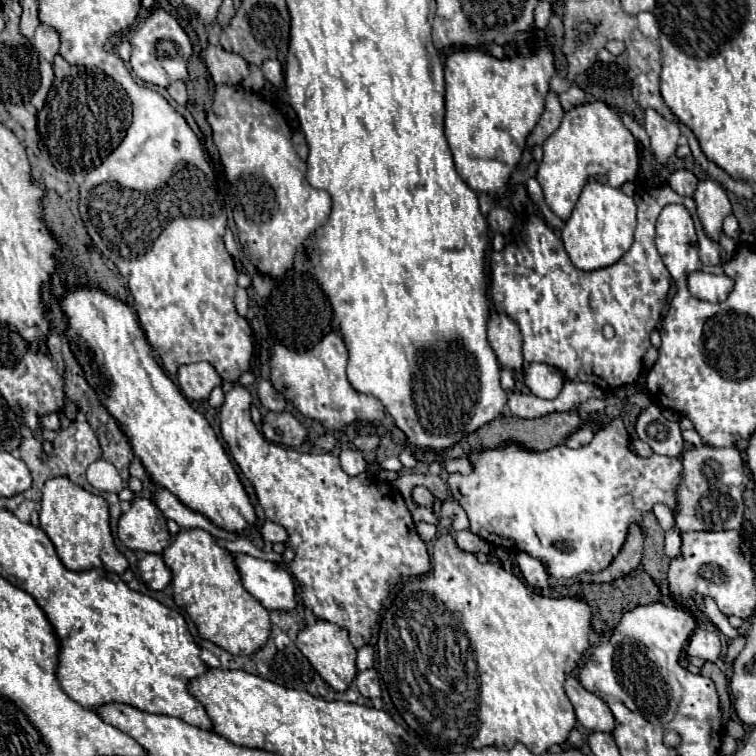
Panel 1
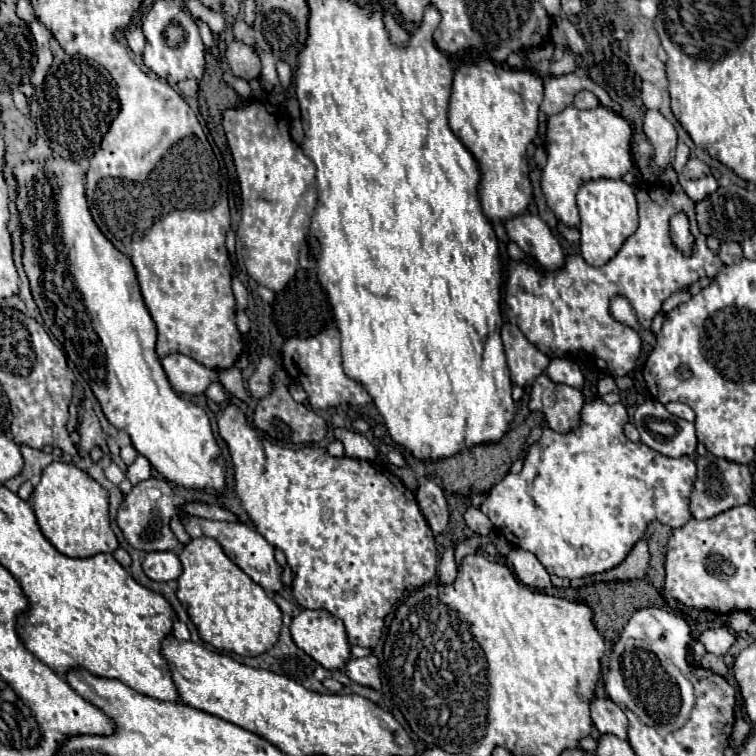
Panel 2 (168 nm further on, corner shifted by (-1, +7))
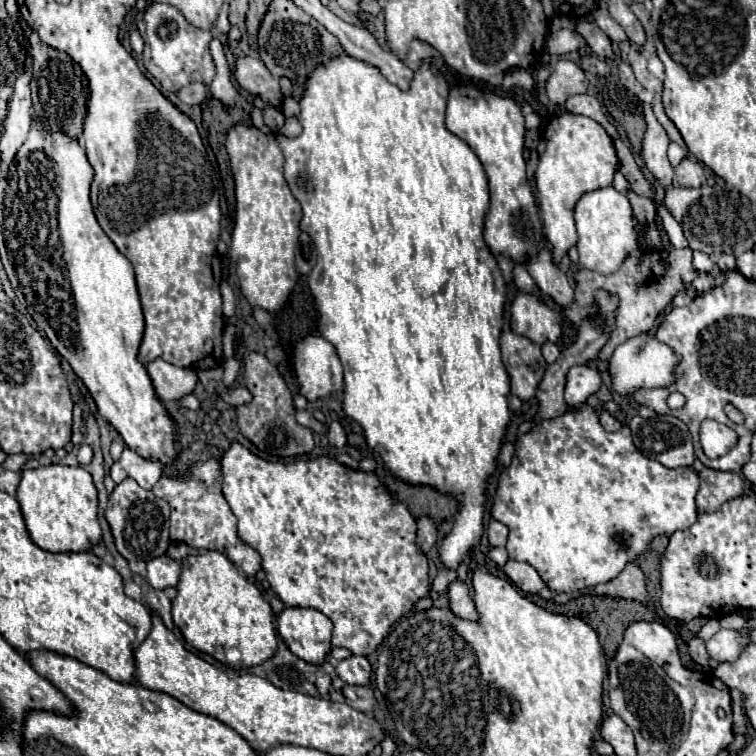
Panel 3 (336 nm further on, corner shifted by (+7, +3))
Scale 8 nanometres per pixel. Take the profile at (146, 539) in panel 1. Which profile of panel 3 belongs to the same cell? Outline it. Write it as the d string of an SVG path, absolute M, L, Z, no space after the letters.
M126 478L124 482L120 482L116 486L116 490L110 494L110 502L108 502L108 508L106 508L106 520L112 528L118 552L126 560L138 558L138 560L144 560L144 562L166 554L168 544L170 544L168 514L170 514L170 506L162 498L154 496L150 490L140 488L136 484L136 480Z

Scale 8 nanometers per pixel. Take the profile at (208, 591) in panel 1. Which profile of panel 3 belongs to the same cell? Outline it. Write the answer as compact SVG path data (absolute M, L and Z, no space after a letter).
M208 550L204 554L190 554L182 560L182 574L176 586L178 594L172 600L174 624L182 630L186 642L196 650L215 658L217 645L223 648L225 664L232 669L250 669L262 664L276 652L276 628L274 612L270 604L262 598L260 590L218 550Z

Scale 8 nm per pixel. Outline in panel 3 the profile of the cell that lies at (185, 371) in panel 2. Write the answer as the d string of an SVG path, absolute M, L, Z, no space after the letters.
M154 360L146 364L146 370L162 402L180 400L182 396L190 394L198 382L198 376L192 368L178 368L166 360Z

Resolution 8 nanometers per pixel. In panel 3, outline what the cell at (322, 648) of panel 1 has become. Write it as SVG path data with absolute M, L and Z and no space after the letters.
M284 608L278 614L278 634L298 658L322 664L332 650L332 622L314 608Z

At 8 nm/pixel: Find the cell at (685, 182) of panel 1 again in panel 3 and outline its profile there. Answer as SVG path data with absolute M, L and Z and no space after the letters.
M684 158L678 166L676 166L676 180L680 182L680 186L686 188L698 188L704 182L704 168L700 162L694 162L690 158Z

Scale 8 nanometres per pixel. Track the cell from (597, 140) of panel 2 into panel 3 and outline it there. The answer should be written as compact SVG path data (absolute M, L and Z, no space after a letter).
M570 112L552 118L542 134L538 154L540 164L536 170L536 198L542 212L546 238L552 244L552 258L558 264L568 248L572 248L578 240L574 226L574 204L584 192L612 186L618 156L612 138L598 122Z

